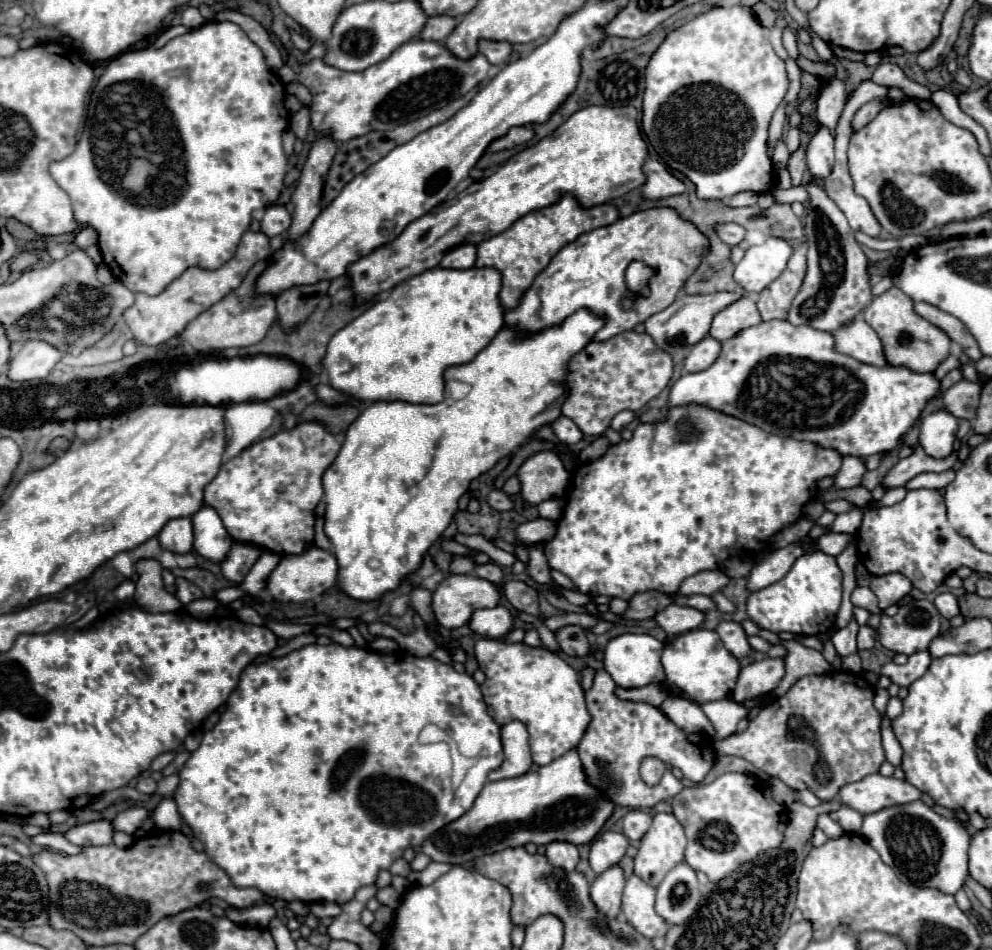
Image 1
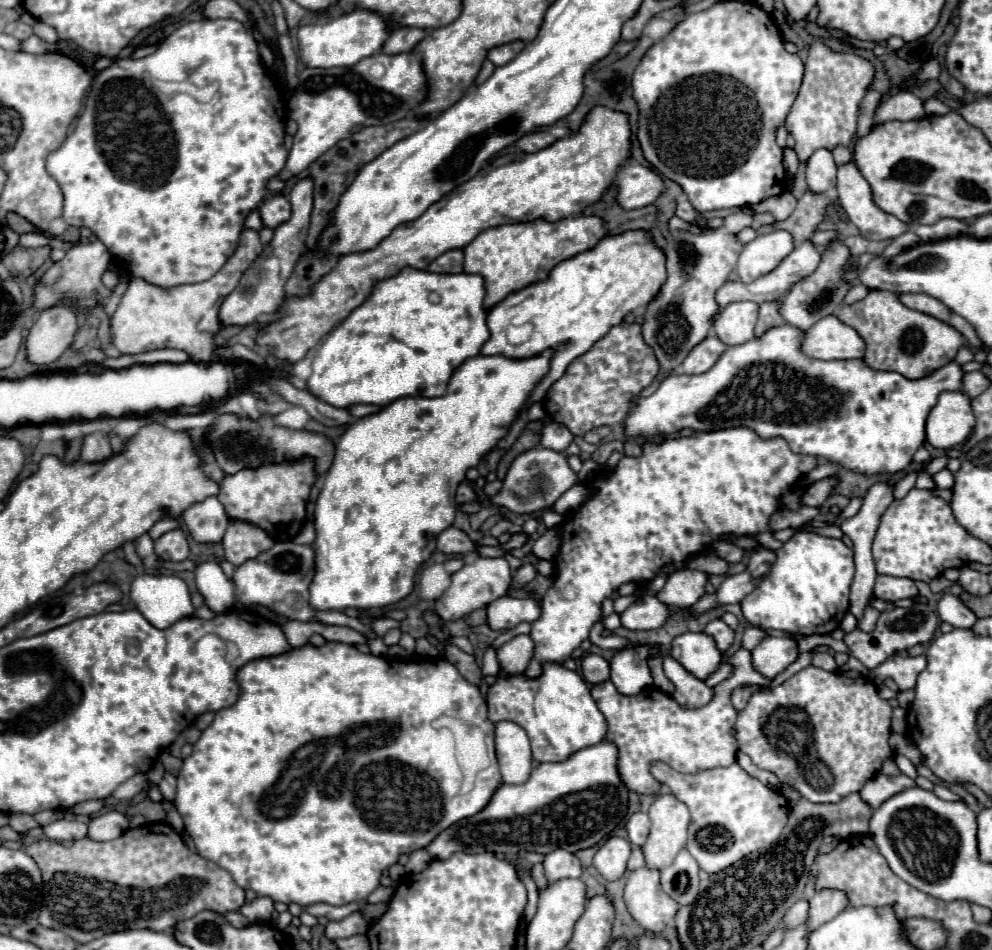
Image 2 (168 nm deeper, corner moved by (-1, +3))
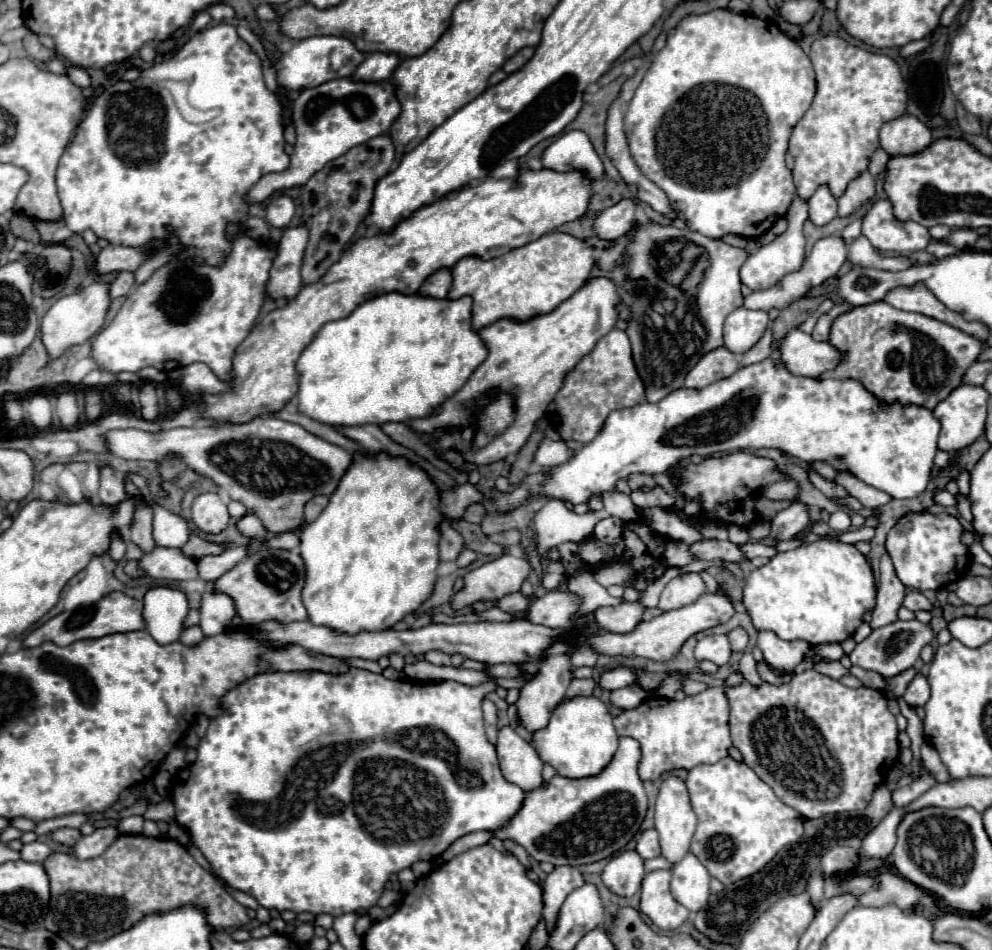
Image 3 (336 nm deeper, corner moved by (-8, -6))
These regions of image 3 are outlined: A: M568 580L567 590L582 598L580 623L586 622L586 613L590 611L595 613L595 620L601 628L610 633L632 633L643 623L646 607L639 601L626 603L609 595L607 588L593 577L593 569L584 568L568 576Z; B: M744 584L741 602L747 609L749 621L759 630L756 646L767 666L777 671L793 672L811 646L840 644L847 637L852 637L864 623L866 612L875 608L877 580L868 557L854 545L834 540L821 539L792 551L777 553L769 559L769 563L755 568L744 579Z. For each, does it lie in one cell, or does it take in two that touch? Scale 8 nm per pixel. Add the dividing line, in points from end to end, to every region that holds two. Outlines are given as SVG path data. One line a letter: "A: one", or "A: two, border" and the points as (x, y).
A: two, border (621, 602), (616, 605), (600, 606), (594, 612)
B: two, border (759, 631), (770, 630), (785, 640), (806, 640), (812, 645)

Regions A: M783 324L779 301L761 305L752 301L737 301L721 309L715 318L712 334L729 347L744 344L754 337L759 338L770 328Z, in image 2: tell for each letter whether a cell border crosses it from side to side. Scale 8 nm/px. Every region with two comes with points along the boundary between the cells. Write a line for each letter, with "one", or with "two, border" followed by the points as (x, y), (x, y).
A: two, border (759, 305), (754, 326), (755, 336)

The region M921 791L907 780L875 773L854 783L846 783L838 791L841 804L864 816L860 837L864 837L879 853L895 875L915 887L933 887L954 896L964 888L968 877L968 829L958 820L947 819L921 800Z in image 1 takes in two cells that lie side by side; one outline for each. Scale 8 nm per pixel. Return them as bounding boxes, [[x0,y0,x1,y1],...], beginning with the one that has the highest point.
[[838,772,921,816],[860,800,968,896]]

